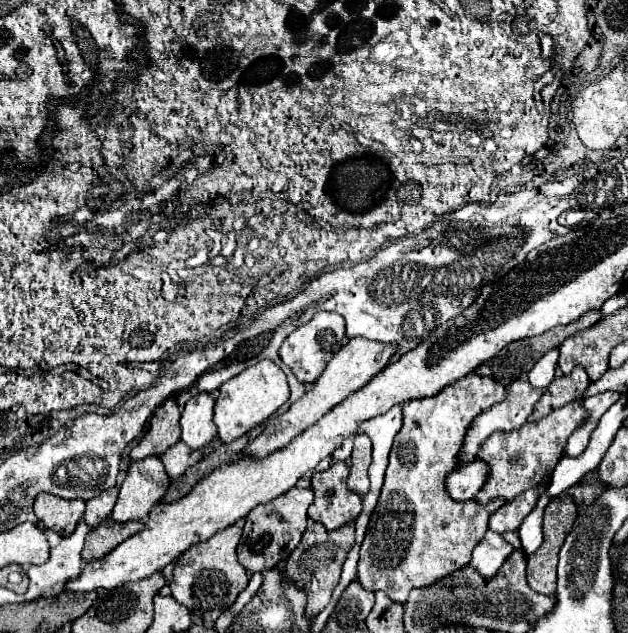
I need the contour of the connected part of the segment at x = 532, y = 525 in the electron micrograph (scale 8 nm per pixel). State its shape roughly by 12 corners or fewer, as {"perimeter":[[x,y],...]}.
{"perimeter":[[549,495],[537,499],[535,509],[517,531],[523,553],[531,555],[543,541],[543,511]]}

